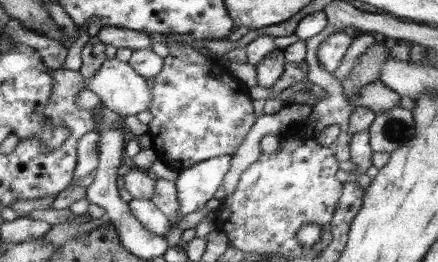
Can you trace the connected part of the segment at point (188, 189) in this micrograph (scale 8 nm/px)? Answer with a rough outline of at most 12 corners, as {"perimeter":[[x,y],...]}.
{"perimeter":[[222,155],[178,172],[179,218],[202,210],[231,168]]}

